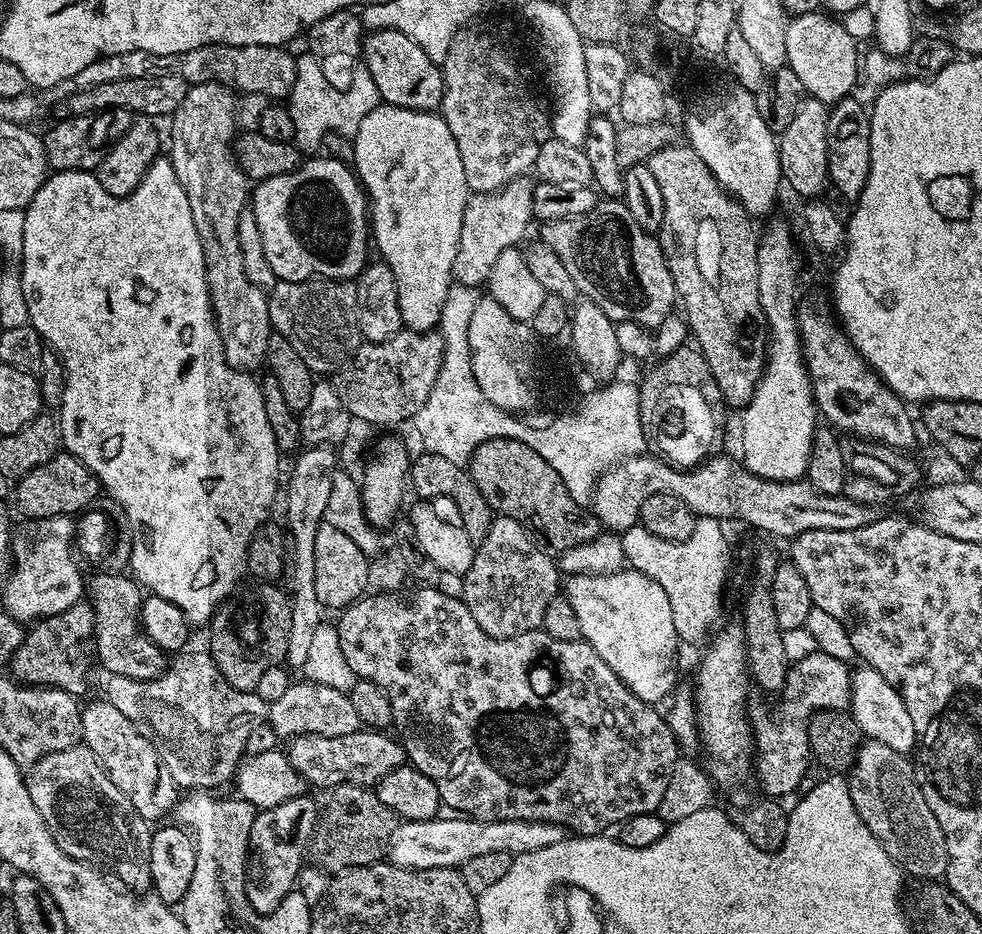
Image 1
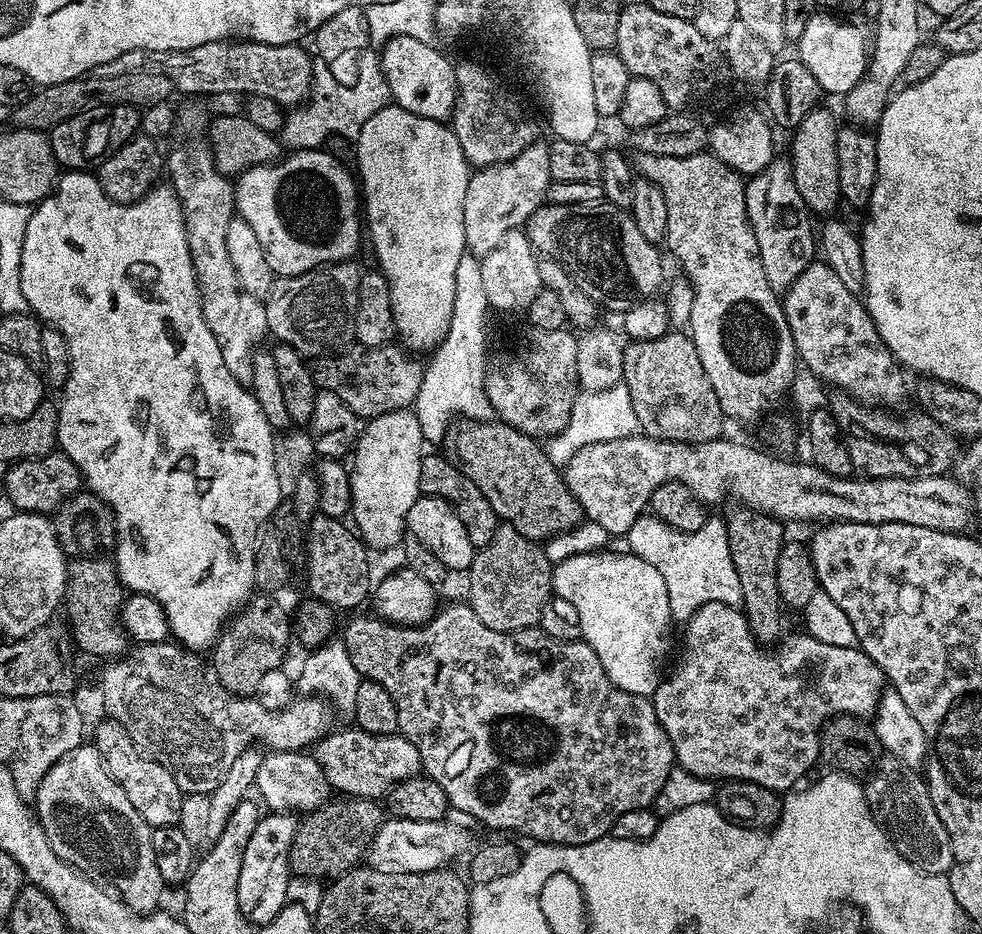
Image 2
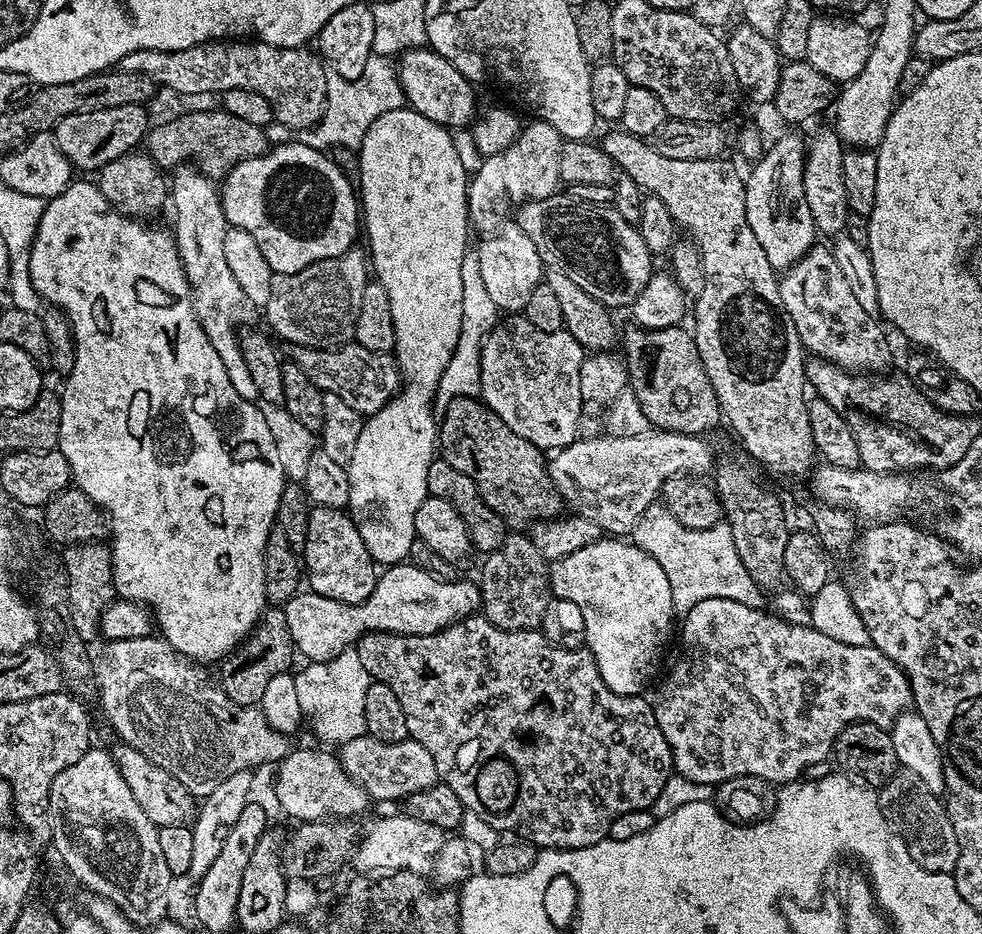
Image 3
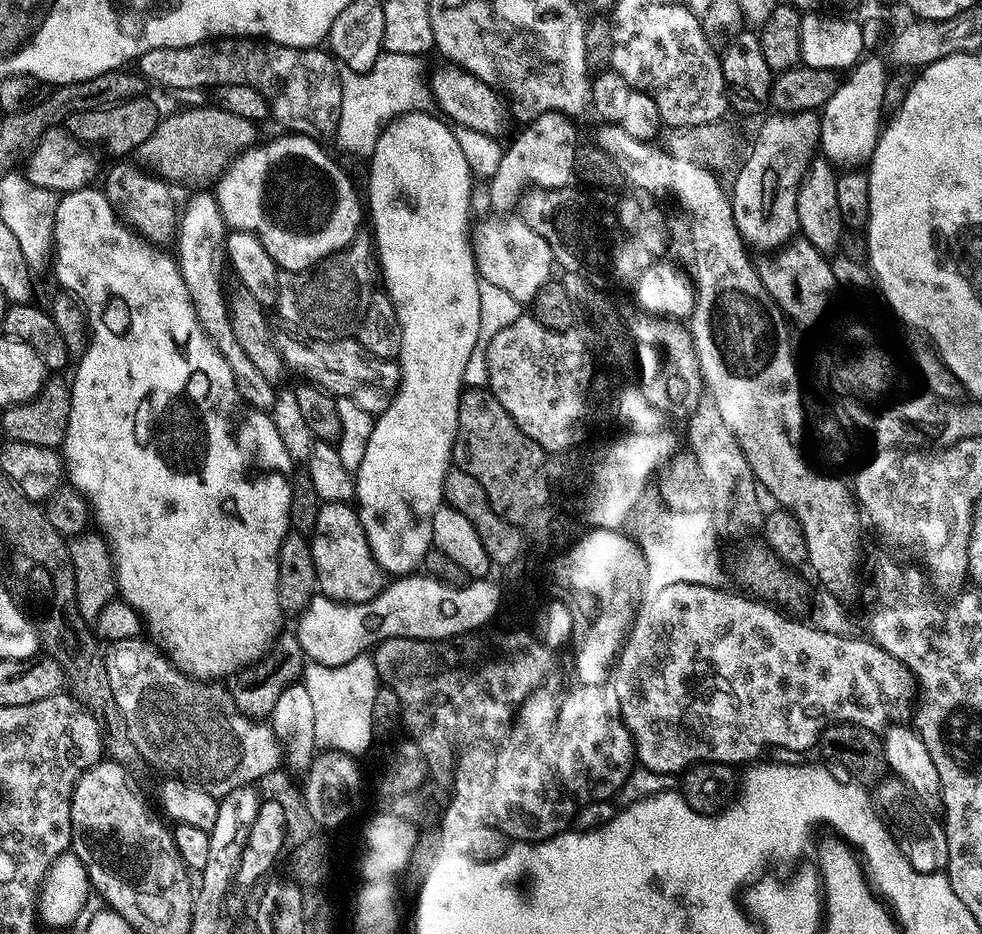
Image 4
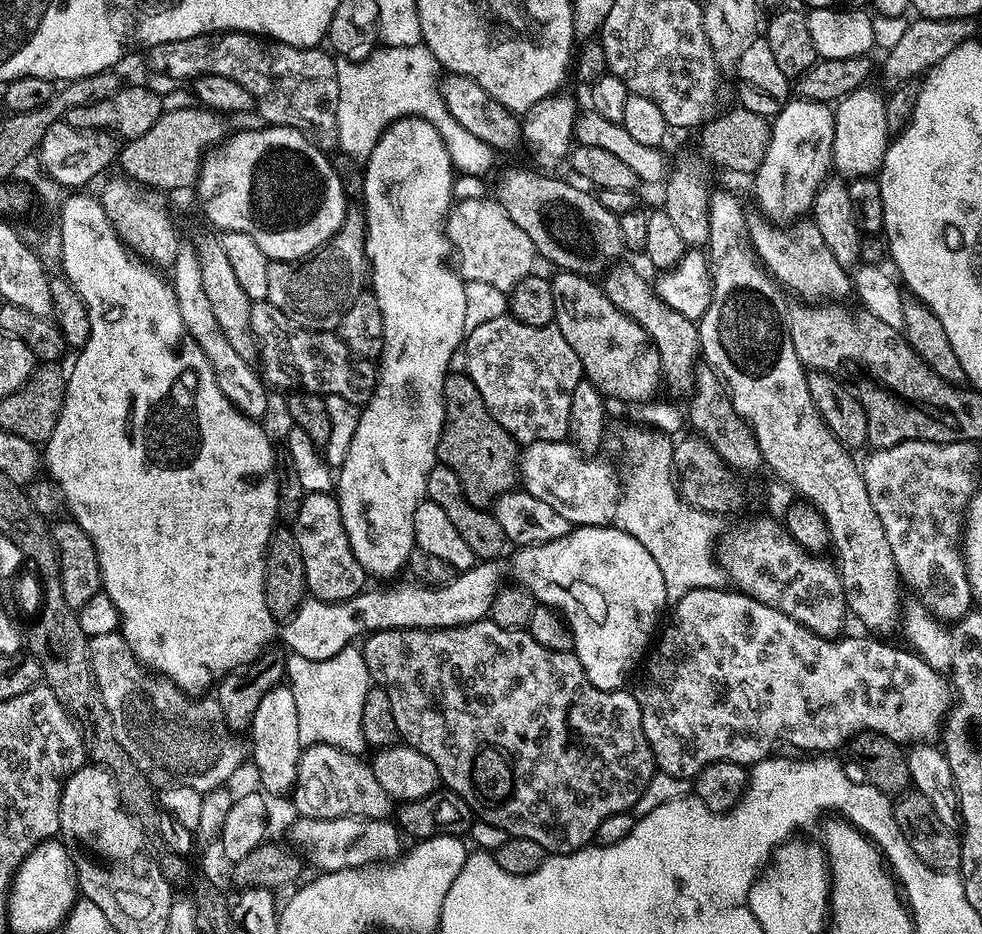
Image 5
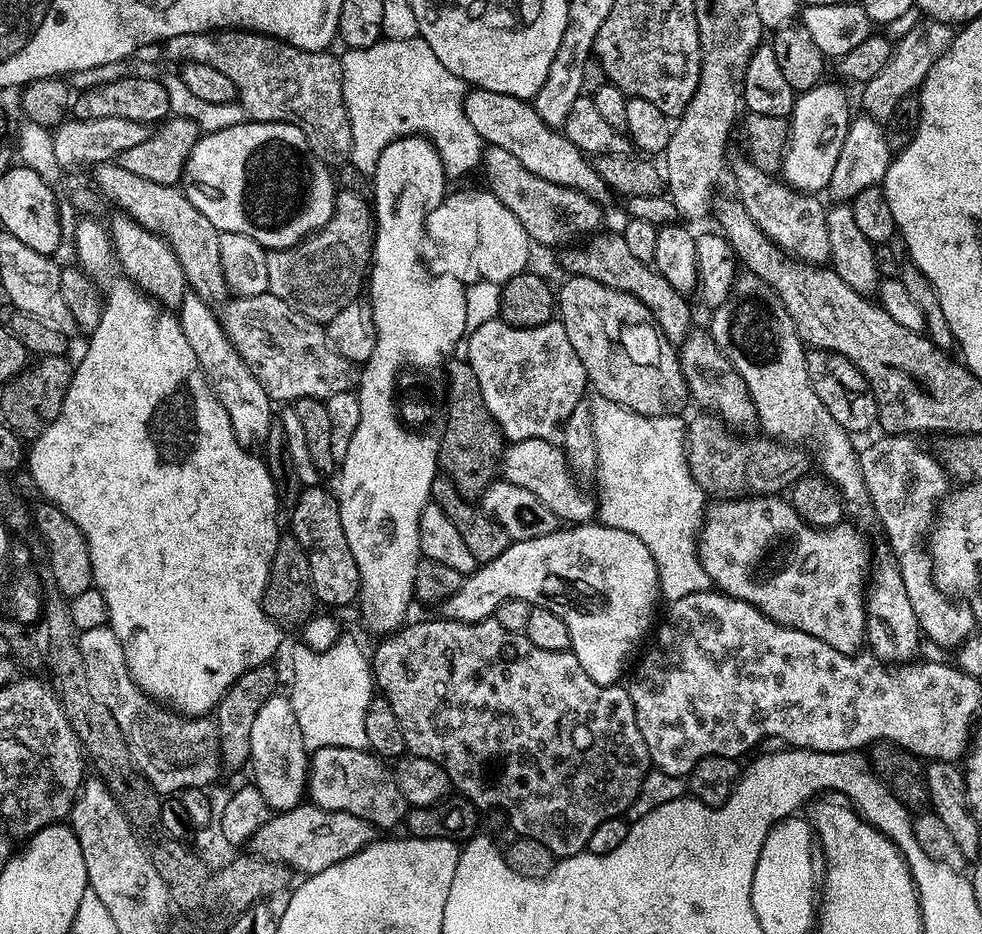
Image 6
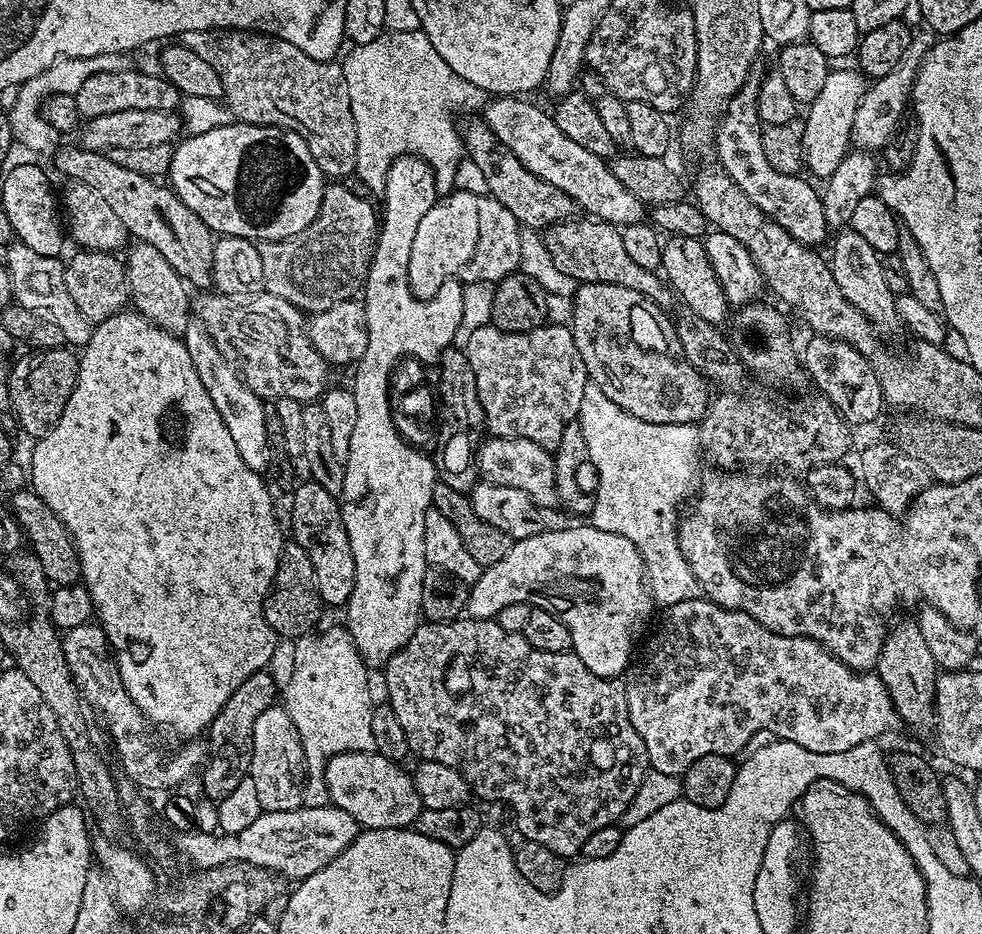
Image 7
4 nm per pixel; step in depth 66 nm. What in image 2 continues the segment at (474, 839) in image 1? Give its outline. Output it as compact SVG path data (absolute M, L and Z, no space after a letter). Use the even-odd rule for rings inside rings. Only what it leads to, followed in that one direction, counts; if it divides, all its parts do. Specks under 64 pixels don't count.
M385 819L378 834L372 840L370 864L383 872L429 872L451 865L455 856L468 848L468 832L460 824L448 824L447 819L434 822Z

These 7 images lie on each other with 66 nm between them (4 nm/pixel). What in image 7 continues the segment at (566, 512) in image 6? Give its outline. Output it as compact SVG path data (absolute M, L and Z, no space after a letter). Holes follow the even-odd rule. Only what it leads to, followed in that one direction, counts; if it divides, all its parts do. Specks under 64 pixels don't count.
M492 436L477 448L474 467L480 480L494 482L498 486L514 486L514 490L530 494L541 510L557 507L553 453L538 446L538 442L530 442L526 438Z

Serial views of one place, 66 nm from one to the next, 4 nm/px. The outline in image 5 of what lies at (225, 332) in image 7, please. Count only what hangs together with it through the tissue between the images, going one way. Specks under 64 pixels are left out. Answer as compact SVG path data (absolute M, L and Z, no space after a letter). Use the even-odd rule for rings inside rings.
M267 299L253 303L248 329L255 337L258 364L262 369L263 379L269 385L277 384L280 388L288 388L287 390L301 388L323 397L346 398L357 406L368 403L376 388L377 365L372 362L361 363L340 341L335 331L315 332L312 328L301 328L299 324L292 322L291 316L278 310L278 306Z

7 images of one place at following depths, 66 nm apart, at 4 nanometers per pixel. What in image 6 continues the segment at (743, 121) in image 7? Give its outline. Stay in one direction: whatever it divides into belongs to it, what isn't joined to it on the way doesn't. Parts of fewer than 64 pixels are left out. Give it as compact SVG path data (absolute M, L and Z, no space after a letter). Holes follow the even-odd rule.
M741 158L733 166L732 176L736 179L735 195L740 205L784 255L799 260L801 264L824 266L831 261L830 234L826 230L828 213L825 205L816 201L819 199L815 195L789 188L781 179L765 172L747 158Z

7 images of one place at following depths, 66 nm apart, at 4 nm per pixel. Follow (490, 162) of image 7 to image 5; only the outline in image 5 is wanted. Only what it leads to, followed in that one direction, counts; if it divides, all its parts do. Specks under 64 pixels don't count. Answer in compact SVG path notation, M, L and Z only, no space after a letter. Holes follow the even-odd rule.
M508 168L497 182L494 196L500 201L502 210L510 214L510 222L526 233L526 238L530 238L543 259L545 256L565 272L596 278L625 251L620 216L606 210L598 196L587 187L576 184L567 184L528 168Z

